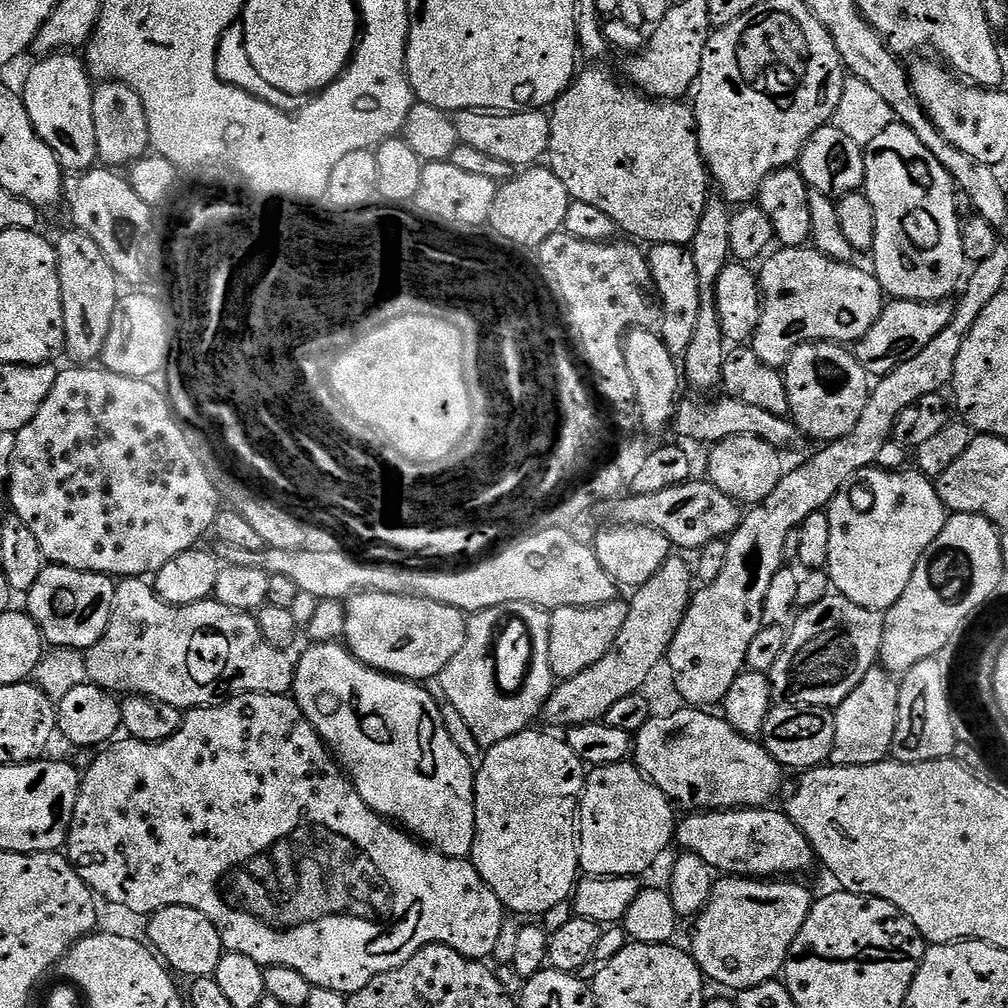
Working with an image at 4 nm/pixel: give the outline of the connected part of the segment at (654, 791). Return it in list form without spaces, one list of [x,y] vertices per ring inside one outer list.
[[[625,762],[622,764],[608,764],[604,768],[592,768],[587,773],[584,781],[584,794],[580,797],[580,806],[578,809],[578,843],[580,846],[580,871],[589,876],[634,876],[637,878],[643,877],[643,872],[663,854],[668,848],[668,843],[671,845],[674,840],[674,833],[678,823],[678,816],[675,816],[674,805],[669,800],[668,795],[652,783],[635,763]]]

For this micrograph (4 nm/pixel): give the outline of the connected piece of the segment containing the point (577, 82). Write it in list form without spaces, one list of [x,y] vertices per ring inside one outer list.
[[[592,68],[589,72],[581,71],[573,79],[572,85],[566,89],[550,108],[550,142],[548,143],[548,154],[546,157],[547,167],[566,186],[569,197],[578,202],[590,202],[590,206],[598,206],[602,214],[606,214],[616,224],[621,233],[625,232],[625,237],[636,242],[643,242],[645,245],[654,244],[683,244],[691,245],[698,230],[699,220],[706,210],[707,202],[710,199],[708,184],[710,188],[710,177],[702,154],[700,153],[700,143],[696,137],[696,113],[691,107],[687,108],[684,102],[665,102],[653,100],[639,91],[633,90],[627,83],[619,84],[608,72],[603,72],[600,68]]]

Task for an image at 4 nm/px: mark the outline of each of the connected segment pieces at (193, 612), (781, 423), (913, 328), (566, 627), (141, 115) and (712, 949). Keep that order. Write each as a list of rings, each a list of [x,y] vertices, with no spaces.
[[[124,578],[116,585],[116,593],[114,594],[114,610],[110,622],[106,626],[106,634],[102,634],[94,647],[87,649],[85,655],[86,670],[88,671],[87,679],[93,684],[97,684],[99,688],[113,694],[131,694],[132,696],[144,696],[154,700],[161,700],[169,703],[181,710],[191,710],[193,708],[207,708],[215,705],[217,702],[223,701],[225,698],[233,696],[244,696],[246,694],[270,694],[271,696],[282,696],[292,691],[292,683],[294,682],[293,657],[288,657],[289,653],[283,648],[275,648],[270,646],[270,642],[266,642],[266,638],[262,638],[262,630],[258,630],[258,622],[255,615],[250,612],[239,612],[238,610],[230,610],[230,606],[222,606],[215,598],[209,598],[198,602],[197,604],[187,604],[181,608],[177,604],[167,604],[158,593],[155,587],[147,579],[144,578]]]
[[[721,395],[721,400],[713,404],[699,404],[696,400],[685,399],[676,409],[674,429],[680,436],[688,440],[697,440],[700,444],[711,446],[719,444],[726,438],[745,436],[746,438],[762,438],[762,442],[770,442],[775,448],[787,450],[802,440],[802,433],[791,419],[770,414],[770,410],[761,410],[759,406],[750,406],[750,402],[733,400],[731,396]]]
[[[889,299],[885,303],[882,314],[874,326],[862,339],[858,341],[854,348],[856,361],[861,364],[869,377],[879,378],[887,376],[902,362],[910,362],[910,358],[915,358],[946,330],[946,326],[952,320],[954,304],[951,299],[931,300],[930,302],[918,302],[917,300]]]
[[[620,598],[593,608],[566,606],[551,609],[548,618],[548,653],[553,677],[557,681],[569,680],[574,678],[574,674],[582,674],[582,670],[594,666],[594,662],[598,662],[598,658],[605,656],[610,646],[614,646],[618,630],[622,630],[622,622],[626,622],[627,613],[628,605]]]
[[[104,82],[93,91],[94,132],[101,165],[124,170],[145,159],[150,152],[150,130],[142,98],[129,84]]]
[[[721,875],[719,879],[713,883],[712,893],[706,902],[706,906],[701,910],[700,915],[695,917],[694,924],[696,929],[692,932],[692,948],[690,947],[690,955],[696,961],[696,965],[700,967],[701,972],[709,981],[712,980],[716,984],[721,984],[724,988],[732,988],[731,990],[739,990],[741,988],[749,988],[750,986],[758,986],[767,980],[777,979],[784,971],[784,963],[788,960],[790,950],[794,946],[794,938],[798,938],[798,930],[802,930],[802,926],[806,922],[806,918],[810,914],[814,903],[814,895],[804,884],[796,884],[792,878],[749,878],[746,876],[730,876]]]

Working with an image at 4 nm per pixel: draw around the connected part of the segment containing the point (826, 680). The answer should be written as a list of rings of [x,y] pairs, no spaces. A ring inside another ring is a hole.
[[[839,594],[824,596],[814,606],[803,609],[787,629],[788,641],[778,654],[770,673],[772,694],[777,701],[805,708],[835,709],[866,678],[871,668],[877,667],[884,633],[884,617],[875,608],[863,608],[850,598]]]

